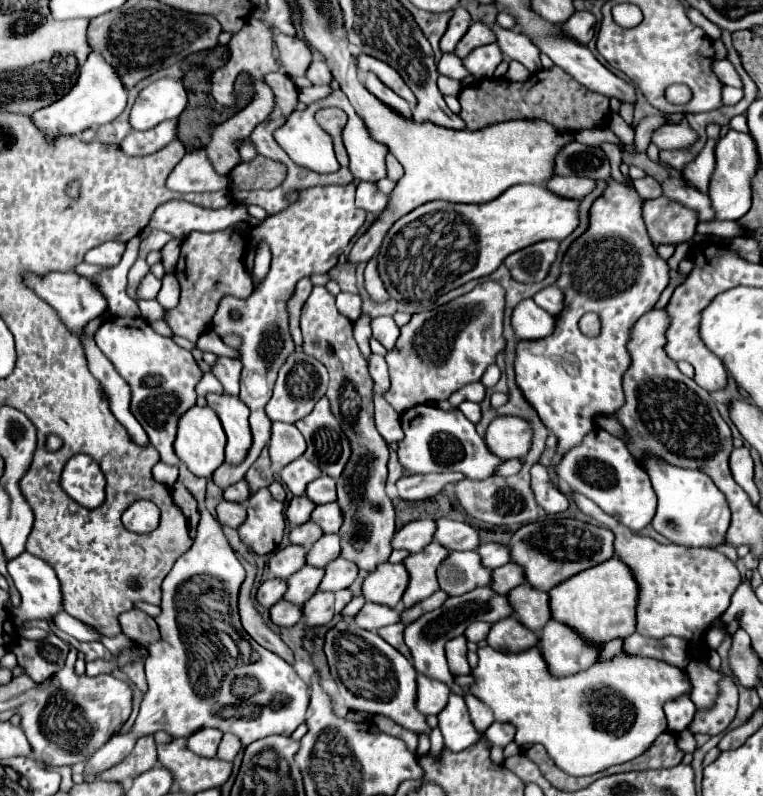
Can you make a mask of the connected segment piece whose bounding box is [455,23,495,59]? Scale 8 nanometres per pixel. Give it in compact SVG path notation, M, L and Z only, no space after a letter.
M471 23L469 31L461 37L461 43L455 47L455 55L465 59L475 47L489 45L493 41L495 41L495 35L489 31L487 25L483 25L483 23Z

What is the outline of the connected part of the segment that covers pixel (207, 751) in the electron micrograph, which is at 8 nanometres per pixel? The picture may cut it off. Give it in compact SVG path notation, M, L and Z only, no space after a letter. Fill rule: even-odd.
M199 729L187 739L187 747L199 757L215 757L221 737L223 733L219 729Z

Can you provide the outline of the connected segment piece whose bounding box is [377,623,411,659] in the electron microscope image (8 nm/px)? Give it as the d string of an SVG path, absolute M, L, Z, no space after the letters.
M393 623L393 625L387 625L387 627L381 627L377 629L377 635L381 639L385 639L389 645L393 645L399 653L403 653L407 659L411 659L409 651L407 651L407 645L403 643L403 623Z

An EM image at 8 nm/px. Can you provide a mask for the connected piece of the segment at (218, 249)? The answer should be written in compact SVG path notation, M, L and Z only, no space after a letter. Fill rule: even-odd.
M233 227L215 233L193 231L191 235L187 235L187 239L183 241L183 255L175 269L177 281L181 285L181 301L163 317L175 335L197 343L197 339L213 327L213 315L225 295L239 299L247 299L251 295L251 275L247 273L243 263L245 251L247 241Z

